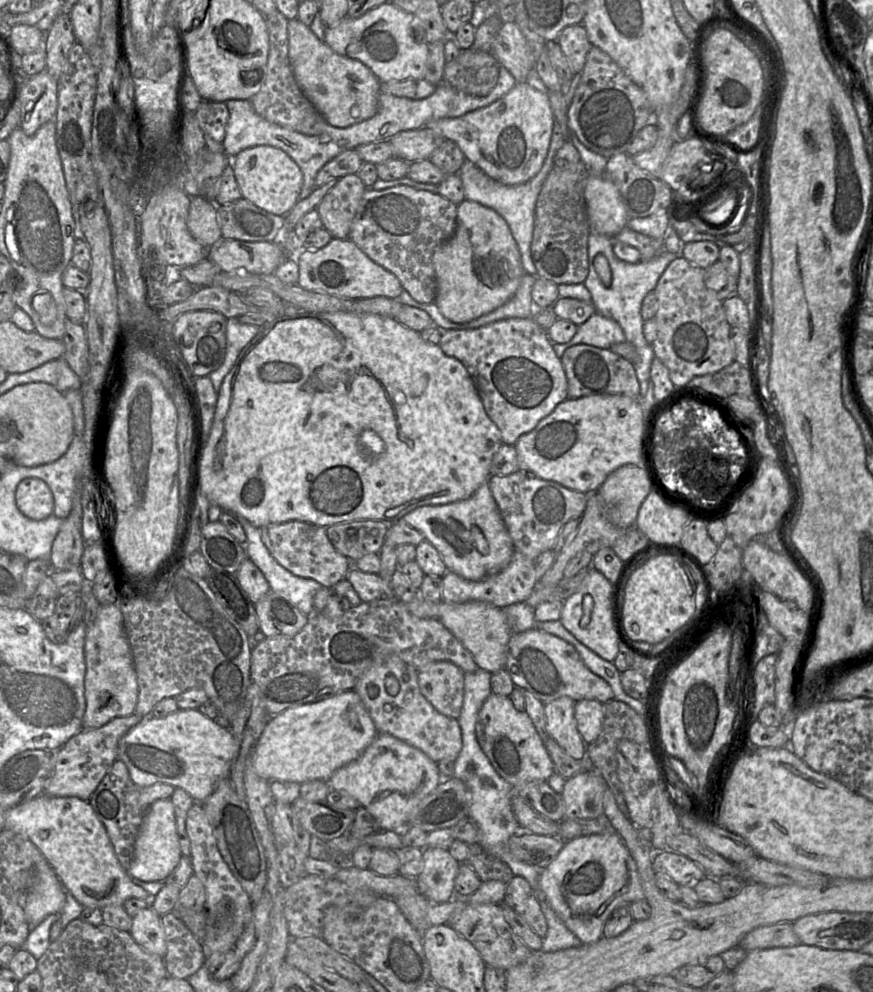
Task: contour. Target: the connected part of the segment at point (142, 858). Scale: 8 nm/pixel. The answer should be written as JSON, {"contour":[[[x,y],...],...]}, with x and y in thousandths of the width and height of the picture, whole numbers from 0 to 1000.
{"contour":[[[196,805],[179,806],[166,820],[160,832],[148,881],[165,889],[188,889],[203,874],[207,864],[199,811]]]}

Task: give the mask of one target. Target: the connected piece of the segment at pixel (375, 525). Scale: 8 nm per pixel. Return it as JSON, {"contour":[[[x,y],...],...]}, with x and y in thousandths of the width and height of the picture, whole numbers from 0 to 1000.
{"contour":[[[404,524],[373,532],[383,552],[402,567],[424,557],[434,557],[444,528],[433,524]]]}

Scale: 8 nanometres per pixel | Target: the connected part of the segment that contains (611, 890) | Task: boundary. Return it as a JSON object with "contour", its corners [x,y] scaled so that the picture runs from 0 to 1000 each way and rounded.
{"contour":[[[707,840],[648,848],[637,865],[620,878],[617,893],[638,923],[667,952],[690,945],[693,928],[709,912],[740,906],[729,870]]]}

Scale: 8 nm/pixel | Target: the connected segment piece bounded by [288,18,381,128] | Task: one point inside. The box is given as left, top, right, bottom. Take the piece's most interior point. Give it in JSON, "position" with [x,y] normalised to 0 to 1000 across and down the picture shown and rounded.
{"position":[395,92]}

